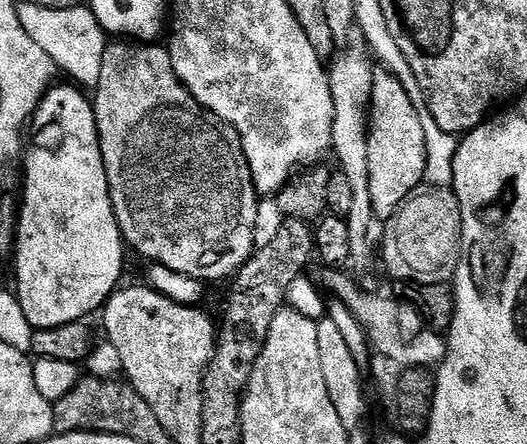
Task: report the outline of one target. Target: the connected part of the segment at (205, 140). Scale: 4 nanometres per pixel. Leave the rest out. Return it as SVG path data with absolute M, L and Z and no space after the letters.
M113 41L108 44L103 53L103 69L100 70L99 83L91 95L97 132L103 153L103 165L107 169L107 185L111 193L111 205L115 209L117 224L121 230L121 237L130 248L133 247L145 259L154 259L162 263L169 271L177 275L186 275L189 279L206 279L213 283L216 279L232 280L241 266L249 260L255 250L253 235L258 234L257 216L259 196L255 189L255 181L251 177L251 169L247 165L247 153L243 153L243 141L239 133L227 121L215 117L179 81L175 69L171 65L171 57L164 46L152 43L138 43L136 41Z

